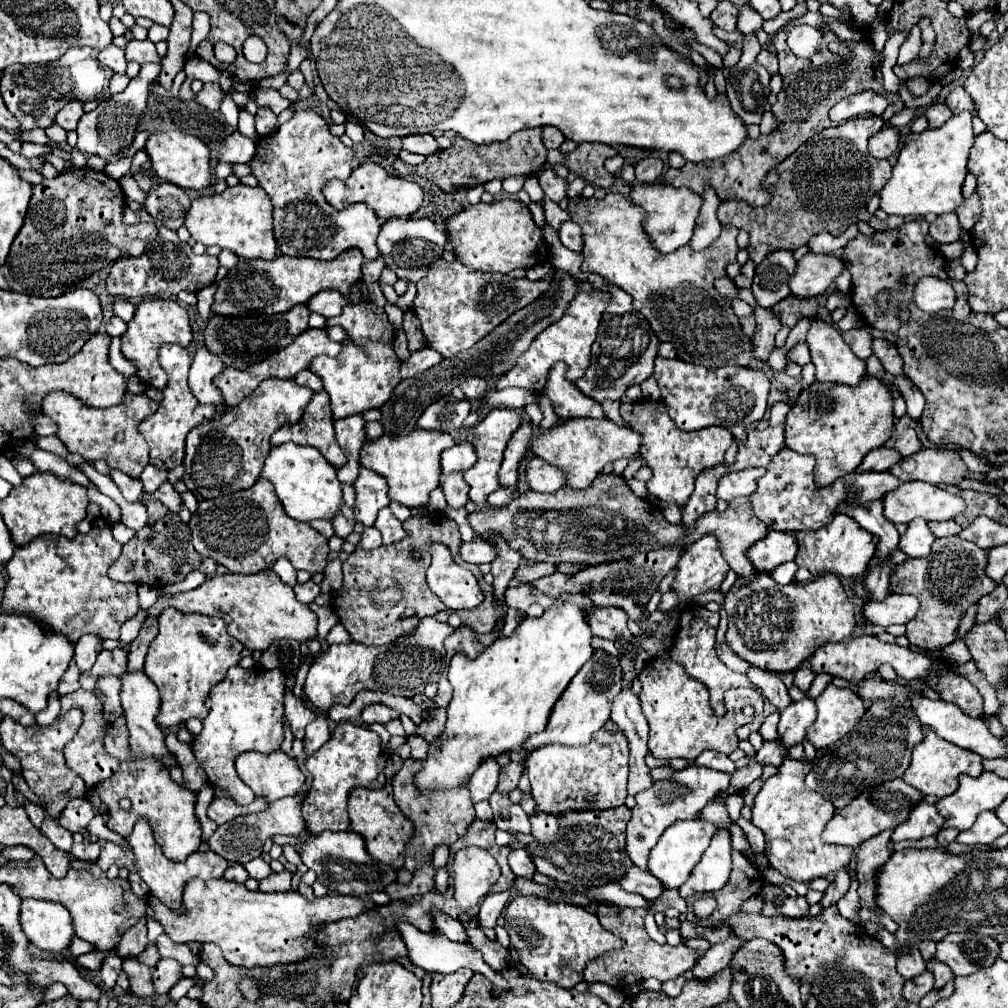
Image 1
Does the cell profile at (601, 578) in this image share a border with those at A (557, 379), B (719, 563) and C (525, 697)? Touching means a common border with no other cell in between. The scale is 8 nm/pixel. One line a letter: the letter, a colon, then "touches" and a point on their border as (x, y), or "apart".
A: apart
B: touches (679, 556)
C: touches (576, 593)

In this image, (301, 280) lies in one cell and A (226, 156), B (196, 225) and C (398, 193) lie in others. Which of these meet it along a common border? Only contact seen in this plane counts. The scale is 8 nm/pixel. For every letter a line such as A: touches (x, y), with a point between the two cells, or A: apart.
A: apart
B: touches (260, 258)
C: apart

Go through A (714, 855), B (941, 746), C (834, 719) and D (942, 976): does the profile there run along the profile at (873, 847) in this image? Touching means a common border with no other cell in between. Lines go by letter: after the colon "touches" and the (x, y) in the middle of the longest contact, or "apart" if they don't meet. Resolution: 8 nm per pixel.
A: apart
B: apart
C: apart
D: apart

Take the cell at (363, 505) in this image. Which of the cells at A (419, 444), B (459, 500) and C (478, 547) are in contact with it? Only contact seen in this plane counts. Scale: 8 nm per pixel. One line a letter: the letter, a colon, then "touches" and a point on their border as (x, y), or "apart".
A: touches (380, 476)
B: apart
C: apart

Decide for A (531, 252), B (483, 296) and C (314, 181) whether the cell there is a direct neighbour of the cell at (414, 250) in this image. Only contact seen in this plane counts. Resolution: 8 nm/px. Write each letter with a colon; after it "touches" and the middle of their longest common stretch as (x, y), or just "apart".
A: touches (447, 237)
B: touches (434, 263)
C: touches (376, 239)

